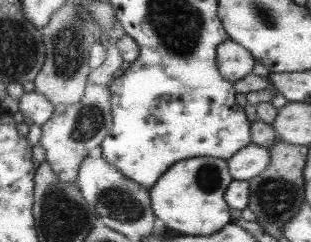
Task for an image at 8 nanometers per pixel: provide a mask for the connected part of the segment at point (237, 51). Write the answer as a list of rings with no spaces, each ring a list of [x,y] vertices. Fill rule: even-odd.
[[[231,39],[217,46],[216,56],[220,74],[233,83],[251,74],[256,63],[249,51]]]

